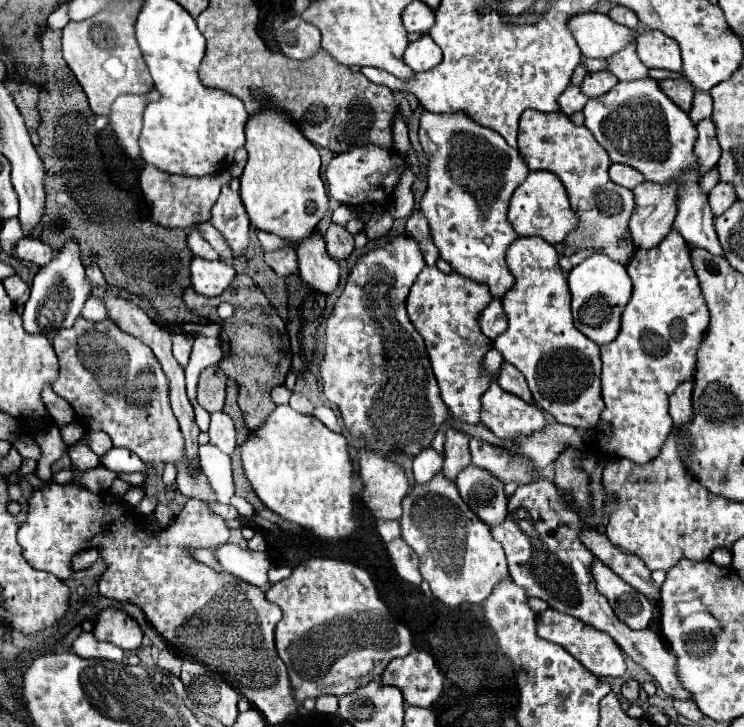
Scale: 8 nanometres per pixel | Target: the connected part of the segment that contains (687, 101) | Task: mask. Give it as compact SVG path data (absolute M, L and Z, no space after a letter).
M683 78L681 80L661 80L659 86L679 108L683 108L685 112L691 110L695 88L687 80L683 80Z

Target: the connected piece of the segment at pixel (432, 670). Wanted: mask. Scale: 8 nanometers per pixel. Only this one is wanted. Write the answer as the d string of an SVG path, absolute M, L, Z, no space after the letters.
M413 650L405 658L395 658L383 672L383 682L397 686L411 706L431 706L443 690L443 674L435 660L423 652Z

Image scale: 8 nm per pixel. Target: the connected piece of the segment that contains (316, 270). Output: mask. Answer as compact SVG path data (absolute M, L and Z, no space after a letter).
M315 232L299 242L299 274L315 290L331 294L339 284L339 264L327 254L325 240Z

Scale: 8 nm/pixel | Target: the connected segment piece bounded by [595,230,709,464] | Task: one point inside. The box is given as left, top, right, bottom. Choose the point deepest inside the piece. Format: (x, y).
(665, 320)

